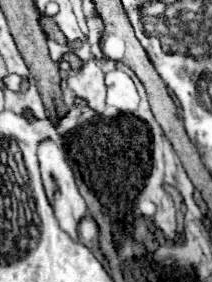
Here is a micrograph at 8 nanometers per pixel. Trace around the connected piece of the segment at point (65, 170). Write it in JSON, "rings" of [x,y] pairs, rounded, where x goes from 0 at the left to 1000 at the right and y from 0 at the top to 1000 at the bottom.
{"rings":[[[222,489],[222,496],[193,496],[193,504],[184,504],[175,553],[184,553],[184,582],[193,582],[203,660],[212,660],[212,681],[222,681],[222,702],[231,702],[231,716],[241,716],[241,730],[259,738],[278,801],[288,801],[344,851],[363,851],[363,794],[373,794],[373,780],[410,759],[410,730],[401,730],[401,709],[392,709],[392,695],[373,688],[373,667],[363,667],[363,652],[354,652],[344,596],[335,596],[325,574],[316,574],[316,539],[307,539],[307,525],[297,525],[288,511],[269,511],[269,504],[250,504],[241,489]]]}

